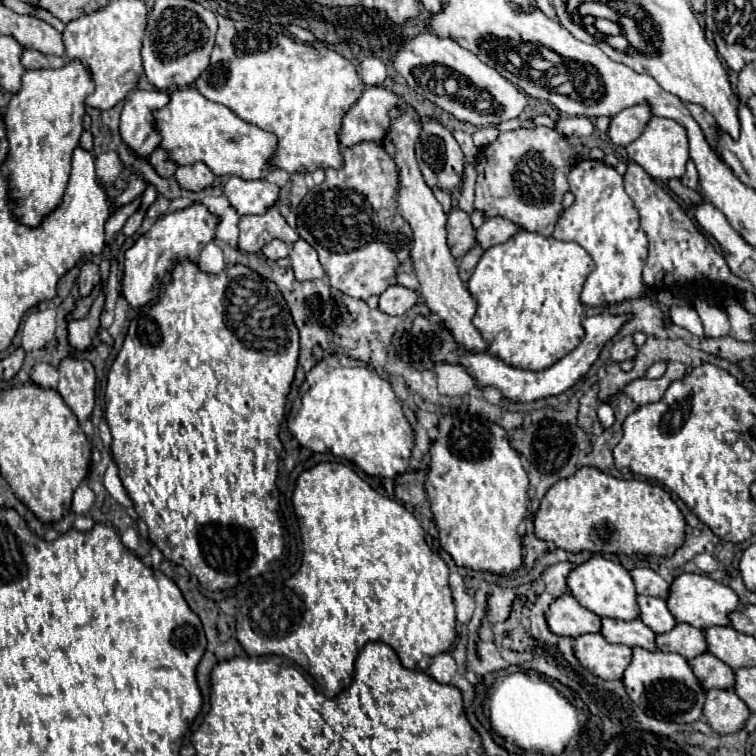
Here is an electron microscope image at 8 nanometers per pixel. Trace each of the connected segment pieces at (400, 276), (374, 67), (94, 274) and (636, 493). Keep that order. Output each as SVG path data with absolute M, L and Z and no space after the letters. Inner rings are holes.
M403 262L399 268L397 268L397 284L405 286L405 288L411 288L411 290L419 290L419 280L411 268L411 262Z
M365 58L361 62L361 78L367 86L377 86L385 80L385 64L379 58Z
M83 262L81 266L81 272L79 272L79 278L77 278L77 284L79 284L79 292L81 296L87 296L95 284L99 284L101 280L101 274L99 274L99 266L93 264L93 262Z
M581 468L571 478L559 480L549 488L535 514L535 536L553 542L565 552L593 552L593 554L657 554L673 556L685 542L685 518L673 498L655 484L645 480L617 480L597 468Z

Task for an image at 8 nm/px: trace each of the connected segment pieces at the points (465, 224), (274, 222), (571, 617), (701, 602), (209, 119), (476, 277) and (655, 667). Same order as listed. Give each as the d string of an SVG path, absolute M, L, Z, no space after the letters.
M459 208L447 214L447 242L455 258L463 258L475 246L475 228L469 222L469 214Z
M277 206L269 208L267 214L261 216L241 216L239 220L239 250L243 252L259 252L263 244L279 238L287 244L299 240L299 234L285 222L279 214Z
M563 594L551 604L547 612L547 624L551 632L571 638L601 630L601 618L583 608L573 594Z
M685 572L673 580L671 594L665 598L665 602L671 614L677 618L677 622L691 624L699 630L707 630L711 626L727 626L729 614L735 612L739 606L739 598L729 586L705 574L685 574Z
M189 86L185 90L169 92L169 104L165 108L161 108L161 110L155 110L153 118L155 118L155 128L157 128L159 136L161 136L161 144L159 146L169 154L169 160L173 160L177 166L205 162L215 176L239 176L243 180L265 178L265 174L269 170L273 170L271 156L275 154L277 138L273 134L269 134L269 132L265 132L265 130L241 120L227 106L207 100L193 86Z
M521 230L507 242L485 250L473 276L467 282L467 288L477 302L473 326L485 338L487 350L493 356L501 358L505 364L523 370L545 370L559 358L575 350L585 336L585 330L581 326L585 318L585 306L581 304L579 294L591 270L593 260L579 244L545 238L527 230Z
M633 648L633 660L623 674L623 684L631 700L647 714L665 722L695 722L703 716L705 690L693 674L689 662L671 652L649 652L645 648Z

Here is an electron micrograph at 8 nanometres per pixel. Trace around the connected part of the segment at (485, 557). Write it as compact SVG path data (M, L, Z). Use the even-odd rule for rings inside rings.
M445 414L439 420L439 438L431 446L425 490L439 530L439 544L453 556L457 566L485 570L491 574L509 574L523 566L523 544L517 534L517 526L527 514L529 478L521 466L519 454L511 448L507 432L501 426L489 420L483 422L479 414Z

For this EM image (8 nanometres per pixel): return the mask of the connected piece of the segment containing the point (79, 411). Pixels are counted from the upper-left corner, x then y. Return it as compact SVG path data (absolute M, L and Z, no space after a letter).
M73 356L59 364L59 394L83 424L91 418L95 406L95 370L91 362Z

